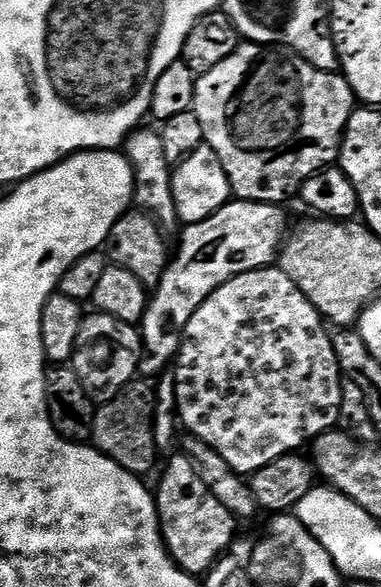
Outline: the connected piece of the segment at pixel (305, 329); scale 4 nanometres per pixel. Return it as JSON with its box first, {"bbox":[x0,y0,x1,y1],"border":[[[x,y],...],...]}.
{"bbox":[174,267,342,475],"border":[[[279,267],[246,271],[226,283],[222,283],[222,287],[214,290],[206,299],[206,303],[202,303],[202,307],[198,307],[198,311],[194,311],[194,315],[190,315],[190,323],[186,323],[182,334],[180,351],[174,358],[174,366],[176,365],[174,386],[179,424],[183,428],[185,425],[191,436],[197,437],[202,443],[206,443],[211,449],[218,451],[218,455],[222,455],[222,459],[226,459],[229,467],[241,475],[254,474],[262,467],[266,467],[266,463],[274,463],[274,459],[295,454],[299,445],[307,446],[320,434],[335,430],[340,419],[342,374],[329,330],[326,331],[324,328],[326,325],[319,311],[309,303],[306,295],[302,295],[302,291],[298,291],[298,287],[290,279],[290,275],[283,273]]]}

